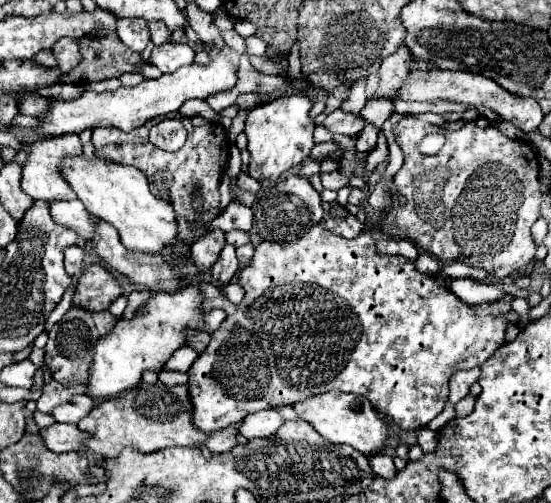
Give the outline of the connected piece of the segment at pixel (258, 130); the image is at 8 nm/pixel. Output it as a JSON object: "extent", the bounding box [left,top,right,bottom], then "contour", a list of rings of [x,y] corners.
{"extent":[245,94,313,186],"contour":[[[289,94],[275,98],[269,104],[257,106],[257,110],[251,110],[247,116],[245,124],[245,134],[247,134],[247,150],[251,154],[249,162],[249,176],[255,178],[261,186],[273,186],[277,178],[299,166],[311,152],[313,148],[313,120],[309,118],[309,110],[313,106],[313,98],[305,94]]]}

